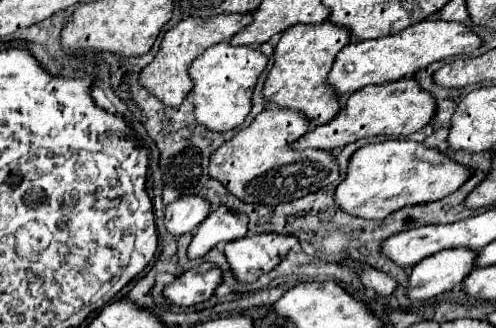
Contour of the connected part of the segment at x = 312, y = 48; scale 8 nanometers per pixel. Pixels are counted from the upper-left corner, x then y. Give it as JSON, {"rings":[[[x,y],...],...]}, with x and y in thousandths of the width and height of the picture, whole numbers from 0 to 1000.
{"rings":[[[665,67],[633,73],[633,79],[585,79],[565,104],[565,128],[552,146],[552,195],[536,232],[528,287],[532,305],[565,323],[593,329],[609,341],[625,378],[657,378],[685,335],[685,311],[677,280],[669,280],[657,256],[657,226],[669,207],[677,159],[685,159],[706,128],[706,104],[694,85],[681,85]]]}

